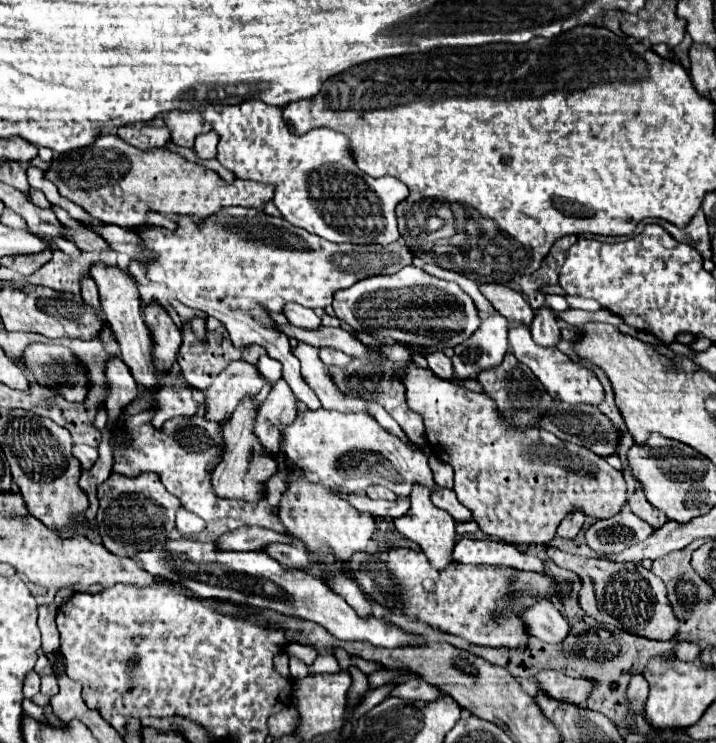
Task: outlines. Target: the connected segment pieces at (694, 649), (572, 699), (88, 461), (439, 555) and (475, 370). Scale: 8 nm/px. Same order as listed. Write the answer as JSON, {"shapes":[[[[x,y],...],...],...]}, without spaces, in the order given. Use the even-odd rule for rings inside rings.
{"shapes":[[[[682,641],[682,643],[676,643],[676,645],[674,645],[674,655],[676,655],[680,661],[694,661],[694,659],[698,657],[698,653],[700,653],[700,647],[694,645],[694,643]]],[[[540,671],[534,675],[538,691],[564,703],[582,705],[592,691],[592,683],[586,679],[574,679],[558,671]]],[[[74,445],[72,453],[82,463],[82,469],[90,469],[98,459],[98,451],[94,447],[88,447],[88,445]]],[[[416,487],[416,491],[412,491],[410,495],[410,511],[404,515],[404,517],[398,517],[394,519],[394,525],[396,525],[396,531],[408,539],[408,541],[414,541],[420,545],[420,549],[424,551],[424,555],[428,557],[430,565],[436,567],[436,569],[444,569],[448,563],[452,563],[452,549],[456,545],[456,521],[452,519],[450,513],[434,507],[430,503],[430,491],[426,487]]],[[[488,315],[470,339],[454,347],[452,363],[456,377],[476,377],[486,367],[502,363],[508,351],[508,329],[508,321],[502,319],[502,315]]]]}

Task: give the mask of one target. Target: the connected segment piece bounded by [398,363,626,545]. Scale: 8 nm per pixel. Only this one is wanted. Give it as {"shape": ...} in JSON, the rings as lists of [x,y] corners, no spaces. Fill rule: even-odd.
{"shape":[[[416,363],[398,367],[398,375],[402,383],[406,383],[410,409],[424,417],[432,453],[440,461],[452,465],[456,473],[454,493],[458,495],[458,501],[470,509],[472,521],[476,521],[486,535],[510,545],[546,545],[554,539],[560,521],[572,511],[582,511],[586,517],[598,521],[610,519],[626,507],[624,475],[610,467],[604,457],[586,451],[586,447],[564,443],[542,427],[520,429],[502,417],[498,405],[488,395],[472,393],[460,385],[440,379],[430,369],[418,367]]]}

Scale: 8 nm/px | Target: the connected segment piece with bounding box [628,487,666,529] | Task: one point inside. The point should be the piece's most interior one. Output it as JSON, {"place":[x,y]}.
{"place":[638,504]}

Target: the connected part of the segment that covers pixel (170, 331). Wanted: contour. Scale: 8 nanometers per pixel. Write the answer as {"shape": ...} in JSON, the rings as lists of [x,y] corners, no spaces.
{"shape":[[[160,303],[146,305],[144,319],[150,323],[150,331],[154,335],[154,363],[158,363],[158,371],[164,373],[176,361],[182,331]]]}

